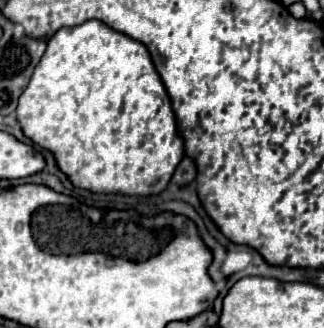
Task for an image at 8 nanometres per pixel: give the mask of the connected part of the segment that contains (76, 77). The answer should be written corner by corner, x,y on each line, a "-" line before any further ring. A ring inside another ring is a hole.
99,20
61,28
47,40
47,50
19,98
17,120
29,140
55,156
59,170
75,188
93,194
161,194
183,158
183,140
175,128
171,100
147,48

